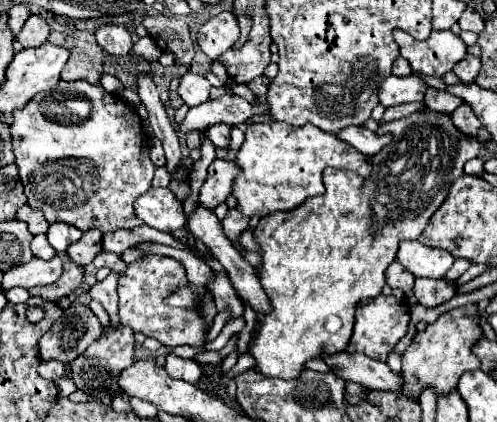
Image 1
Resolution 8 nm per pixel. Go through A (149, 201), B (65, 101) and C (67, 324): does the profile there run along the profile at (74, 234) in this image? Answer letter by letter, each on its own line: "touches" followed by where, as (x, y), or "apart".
A: apart
B: touches (68, 223)
C: apart

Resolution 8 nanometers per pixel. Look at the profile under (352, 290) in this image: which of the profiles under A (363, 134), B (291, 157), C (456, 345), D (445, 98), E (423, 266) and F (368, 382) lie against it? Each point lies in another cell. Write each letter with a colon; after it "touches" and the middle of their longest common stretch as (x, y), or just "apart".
A: touches (384, 145)
B: touches (324, 185)
C: apart
D: touches (439, 112)
E: touches (402, 241)
F: touches (333, 354)

